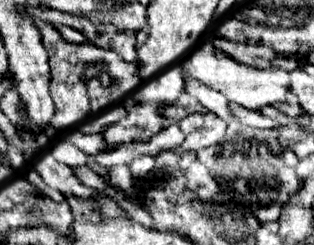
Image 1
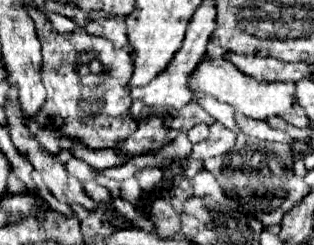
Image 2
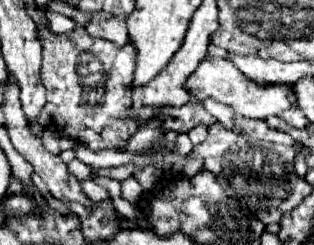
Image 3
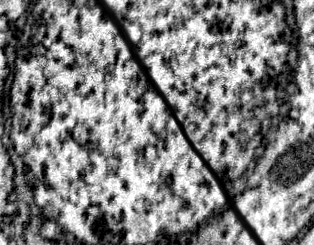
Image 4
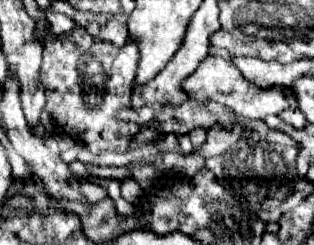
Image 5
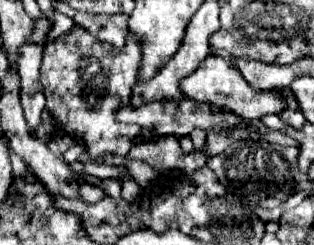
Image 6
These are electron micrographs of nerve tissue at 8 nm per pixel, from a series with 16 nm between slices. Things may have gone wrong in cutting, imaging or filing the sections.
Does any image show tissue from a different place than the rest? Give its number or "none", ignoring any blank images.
4

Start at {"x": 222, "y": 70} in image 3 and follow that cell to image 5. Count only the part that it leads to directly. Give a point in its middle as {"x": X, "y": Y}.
{"x": 217, "y": 80}

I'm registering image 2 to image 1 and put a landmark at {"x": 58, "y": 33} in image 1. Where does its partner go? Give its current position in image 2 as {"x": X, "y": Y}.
{"x": 51, "y": 23}

